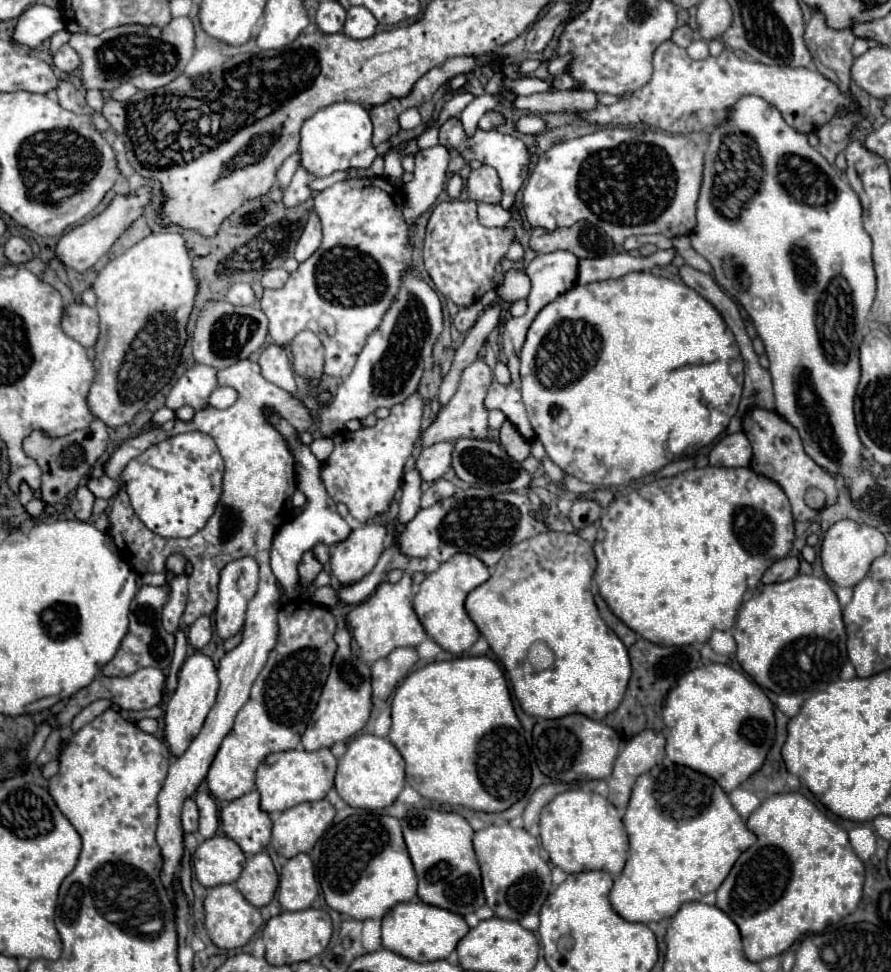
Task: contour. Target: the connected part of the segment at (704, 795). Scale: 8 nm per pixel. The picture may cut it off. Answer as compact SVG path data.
M669 759L637 779L623 823L629 833L631 847L625 869L621 875L617 875L609 899L613 909L623 919L635 923L669 919L679 911L683 903L701 901L703 895L717 891L717 887L729 875L737 857L757 841L755 833L747 829L741 815L733 809L729 795L719 787L715 779L689 767L675 765Z

